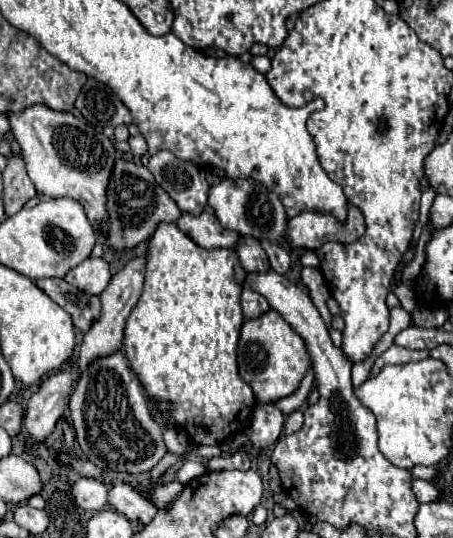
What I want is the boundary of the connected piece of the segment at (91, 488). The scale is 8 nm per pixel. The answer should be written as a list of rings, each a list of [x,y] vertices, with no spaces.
[[[87,477],[77,479],[71,485],[69,495],[71,495],[73,503],[81,509],[101,511],[107,505],[107,487],[97,479],[87,479]]]

